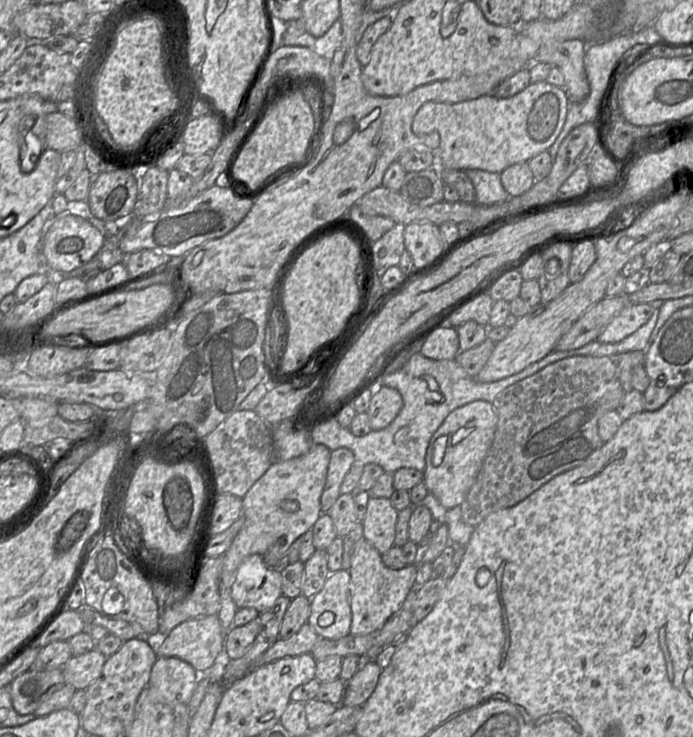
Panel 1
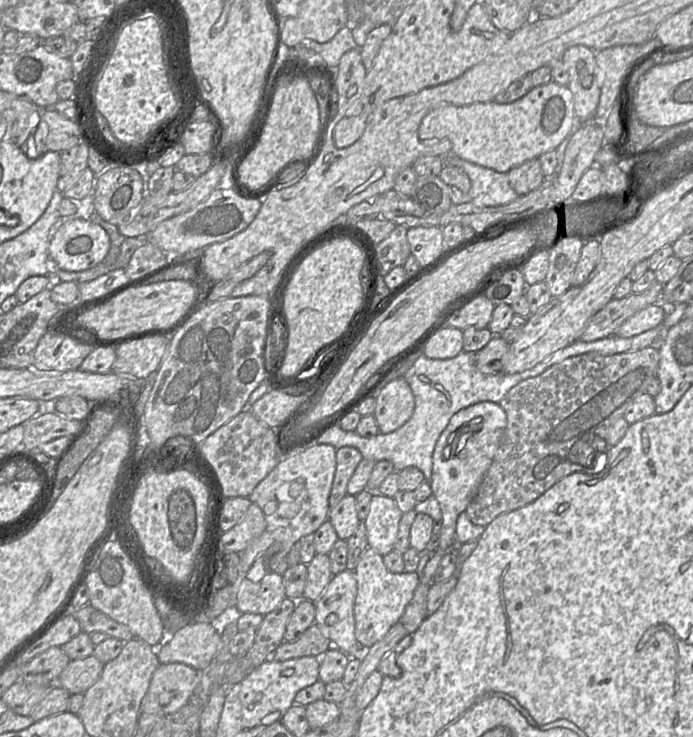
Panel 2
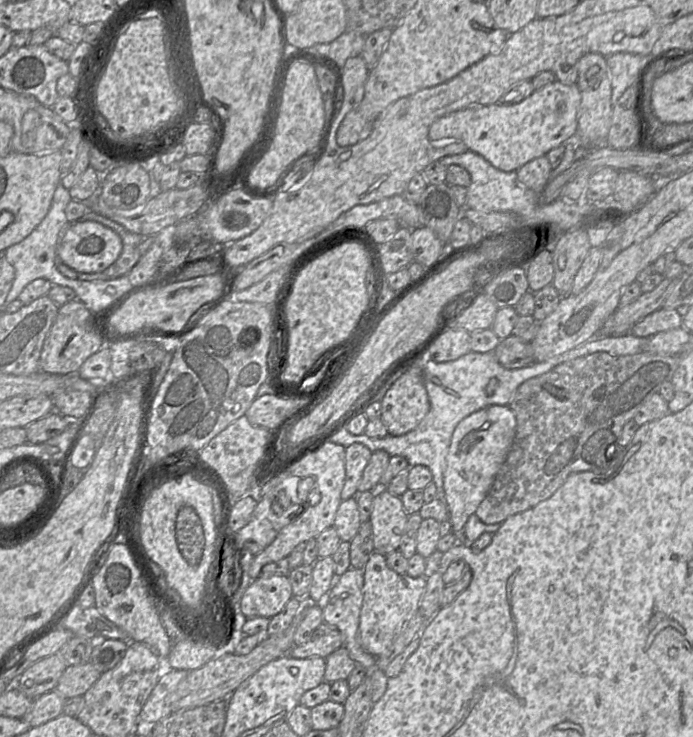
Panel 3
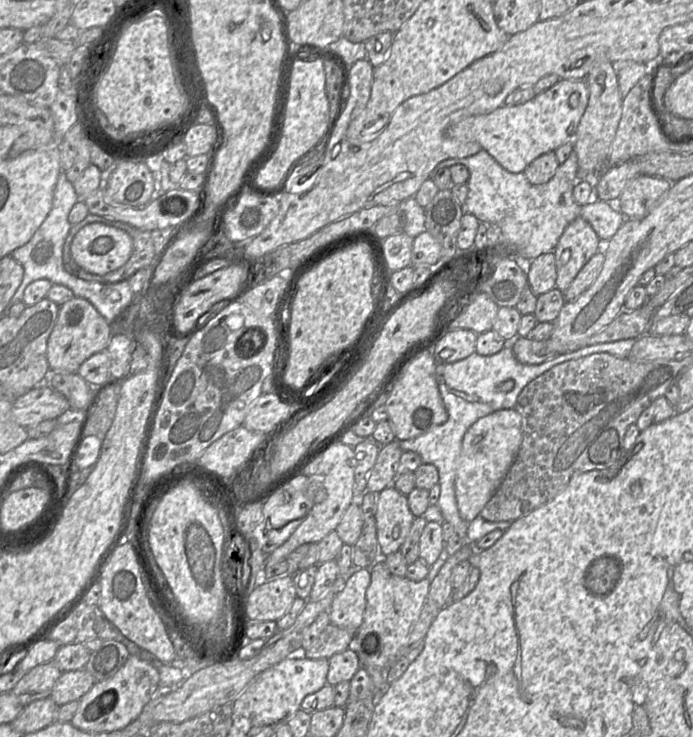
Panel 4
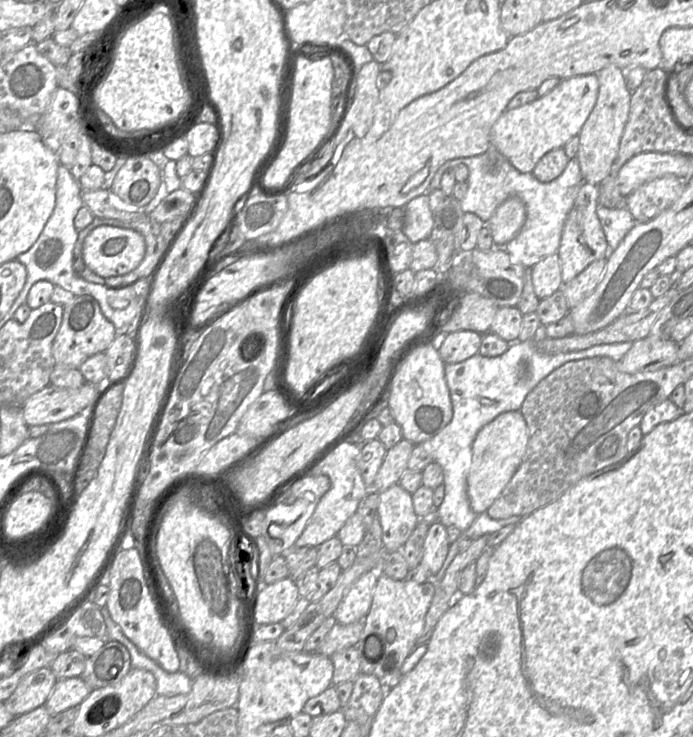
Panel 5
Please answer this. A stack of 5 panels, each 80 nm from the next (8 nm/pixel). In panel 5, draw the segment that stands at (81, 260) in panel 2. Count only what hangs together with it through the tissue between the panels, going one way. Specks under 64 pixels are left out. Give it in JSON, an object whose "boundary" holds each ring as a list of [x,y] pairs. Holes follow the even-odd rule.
{"boundary":[[[110,225],[96,227],[83,243],[83,260],[86,266],[98,276],[109,278],[128,274],[142,262],[146,252],[143,236],[132,229]]]}

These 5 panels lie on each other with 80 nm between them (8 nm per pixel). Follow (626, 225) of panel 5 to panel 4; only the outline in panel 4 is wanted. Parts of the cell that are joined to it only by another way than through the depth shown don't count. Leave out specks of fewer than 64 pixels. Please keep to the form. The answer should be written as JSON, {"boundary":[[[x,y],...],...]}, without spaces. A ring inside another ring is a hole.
{"boundary":[[[593,198],[585,205],[576,203],[578,214],[589,222],[601,241],[609,241],[627,220],[614,203]]]}

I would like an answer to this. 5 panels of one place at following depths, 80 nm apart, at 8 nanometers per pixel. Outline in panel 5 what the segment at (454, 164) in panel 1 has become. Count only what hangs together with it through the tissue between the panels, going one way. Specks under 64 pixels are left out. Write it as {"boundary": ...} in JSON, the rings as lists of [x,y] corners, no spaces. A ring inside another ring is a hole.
{"boundary":[[[596,74],[574,76],[561,82],[544,96],[533,102],[511,110],[505,110],[490,130],[490,142],[500,154],[521,173],[532,173],[537,162],[549,151],[562,148],[571,138],[577,136],[594,108],[599,90]]]}

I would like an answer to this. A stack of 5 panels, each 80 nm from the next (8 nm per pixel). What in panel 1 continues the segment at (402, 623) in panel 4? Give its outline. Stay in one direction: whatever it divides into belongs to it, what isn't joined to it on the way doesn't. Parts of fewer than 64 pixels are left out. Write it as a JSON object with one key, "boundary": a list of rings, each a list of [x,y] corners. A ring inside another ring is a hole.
{"boundary":[[[365,539],[362,540],[355,550],[349,569],[352,613],[349,634],[361,636],[381,629],[386,621],[401,608],[409,591],[414,589],[416,572],[417,564],[407,564],[399,570],[386,567],[382,561],[382,555]]]}

